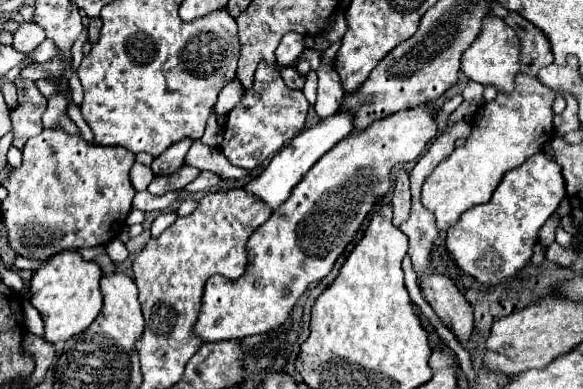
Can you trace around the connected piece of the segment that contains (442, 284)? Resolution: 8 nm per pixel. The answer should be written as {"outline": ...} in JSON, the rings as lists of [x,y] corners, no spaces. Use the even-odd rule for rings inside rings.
{"outline":[[[437,273],[421,275],[419,287],[425,301],[433,307],[439,319],[459,337],[459,341],[467,341],[473,333],[473,311],[451,277]]]}

